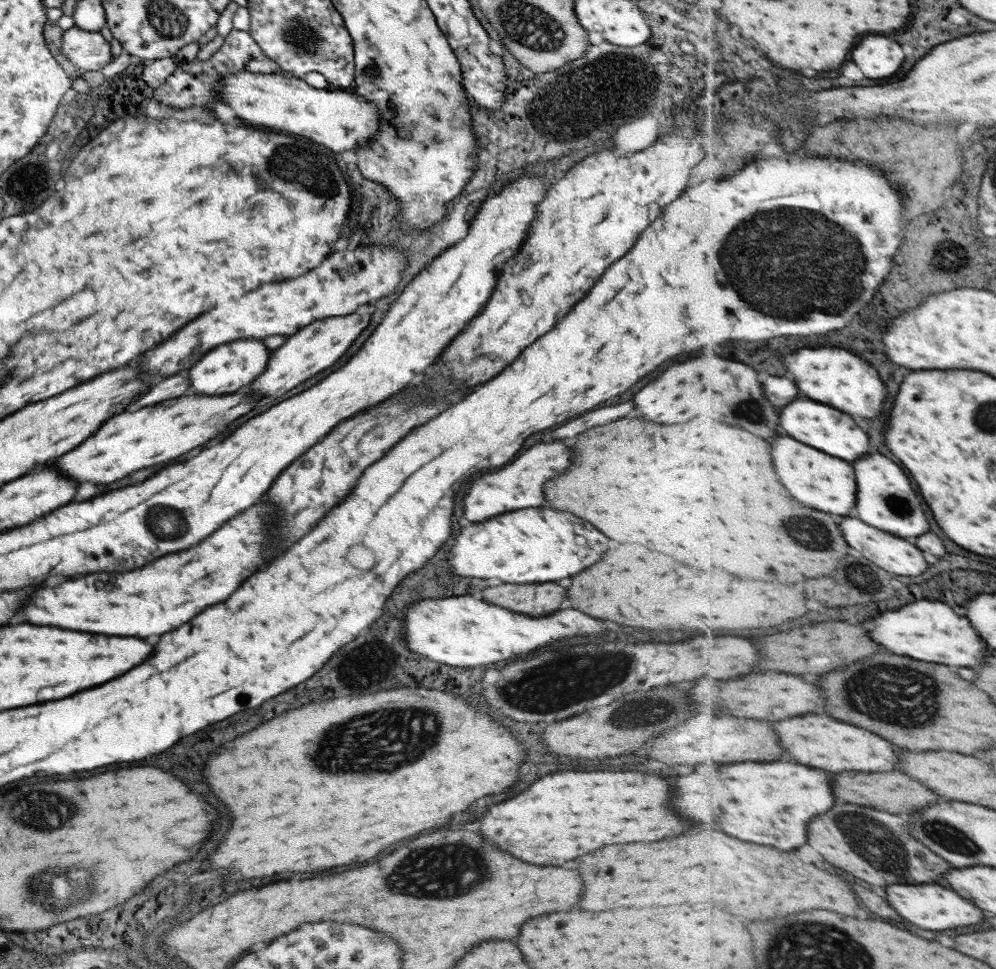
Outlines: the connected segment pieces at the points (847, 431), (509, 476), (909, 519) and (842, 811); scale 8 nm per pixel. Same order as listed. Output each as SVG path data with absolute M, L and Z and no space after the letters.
M797 398L795 402L787 404L781 412L781 426L795 440L801 440L803 444L809 444L813 448L821 448L821 452L829 452L831 456L837 456L837 458L843 458L849 462L857 460L859 456L863 456L871 450L867 432L863 428L859 428L857 422L849 414L845 414L833 406L815 402L811 398Z
M543 442L531 446L529 450L519 454L517 460L511 460L501 470L483 474L481 478L469 484L467 492L461 496L463 518L469 522L477 522L477 520L487 520L489 516L497 516L501 512L537 506L539 502L543 502L541 484L553 474L559 474L563 468L567 468L567 464L569 464L569 450L565 448L561 450L559 442Z
M869 454L855 462L857 468L857 488L861 488L861 496L857 496L857 514L869 526L891 532L899 538L921 536L929 532L929 522L925 510L921 508L921 498L913 490L909 476L883 454Z
M835 804L833 812L825 812L825 814L815 816L813 820L809 820L807 826L807 843L815 846L821 843L821 856L827 858L829 862L837 864L839 868L851 872L857 878L863 878L865 882L871 884L879 884L879 886L887 886L887 884L925 884L925 882L939 882L943 872L951 870L953 866L939 858L935 852L931 852L925 844L921 844L919 840L915 840L909 832L907 832L907 820L899 818L895 814L889 812L881 812L881 810L873 810L873 808L863 808L857 804Z

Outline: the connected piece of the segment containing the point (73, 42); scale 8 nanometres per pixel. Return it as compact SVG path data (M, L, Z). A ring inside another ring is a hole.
M77 26L62 32L59 52L80 72L99 71L113 60L109 43L99 32L85 32Z

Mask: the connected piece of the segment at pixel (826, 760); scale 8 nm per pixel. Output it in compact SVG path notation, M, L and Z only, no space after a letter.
M805 714L805 716L795 716L781 720L773 724L777 728L777 734L781 736L781 744L785 744L785 750L789 756L793 756L799 764L809 764L821 770L829 772L843 772L843 770L863 770L863 772L885 772L897 768L897 754L899 748L893 746L889 740L839 722L827 714Z

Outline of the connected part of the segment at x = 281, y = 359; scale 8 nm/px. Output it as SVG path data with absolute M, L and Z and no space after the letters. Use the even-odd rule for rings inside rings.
M351 313L345 316L337 316L337 318L329 318L329 320L319 320L313 322L305 328L301 328L299 332L295 332L293 336L289 336L279 350L269 352L269 364L265 364L265 370L261 372L261 376L257 376L257 380L253 380L253 384L249 386L247 392L255 394L255 396L263 396L263 398L277 398L283 392L291 390L293 386L301 384L303 380L307 380L309 376L315 376L317 372L325 370L327 366L331 366L341 354L355 340L361 331L369 323L371 314Z

